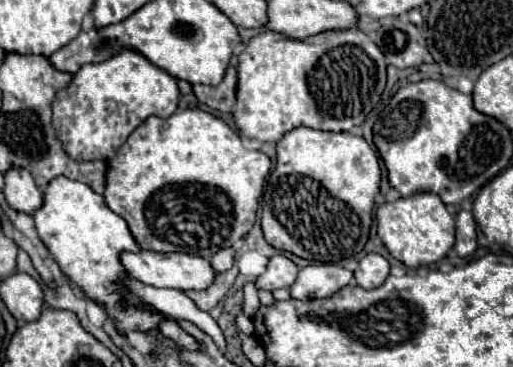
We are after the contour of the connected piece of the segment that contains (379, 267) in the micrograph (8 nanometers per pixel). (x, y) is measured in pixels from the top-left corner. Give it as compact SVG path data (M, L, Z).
M368 253L354 271L354 279L362 289L380 287L388 275L390 275L390 263L378 253Z

